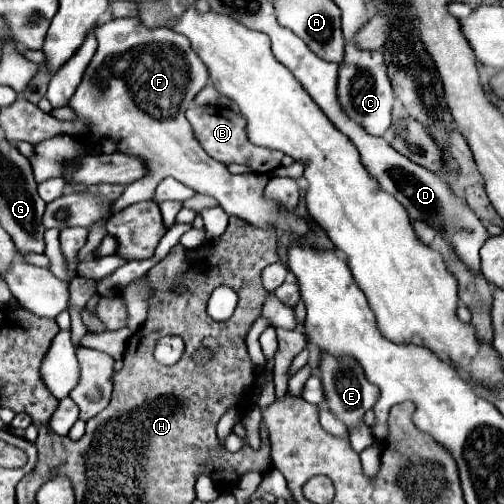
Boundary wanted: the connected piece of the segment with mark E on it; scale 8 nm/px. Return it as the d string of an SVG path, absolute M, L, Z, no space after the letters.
M321 353L321 357L319 357L319 373L321 373L323 389L327 393L327 409L339 421L343 421L347 425L351 447L357 453L361 453L363 449L375 445L377 439L373 435L373 429L363 421L363 415L369 409L373 409L373 405L377 403L379 389L365 379L363 369L359 367L359 363L355 363L355 359L351 359L351 357L335 357L335 355Z

